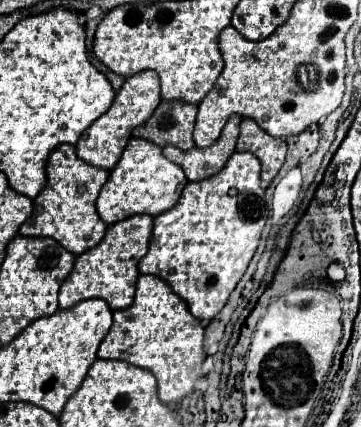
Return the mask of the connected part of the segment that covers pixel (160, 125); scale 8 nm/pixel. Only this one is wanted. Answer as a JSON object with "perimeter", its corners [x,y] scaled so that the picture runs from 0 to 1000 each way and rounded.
{"perimeter":[[[449,234],[432,262],[382,295],[366,314],[377,323],[404,323],[443,347],[488,342],[499,351],[532,351],[532,304],[543,286],[548,248],[488,239],[488,234]]]}

